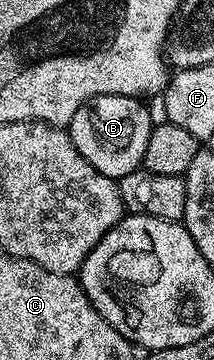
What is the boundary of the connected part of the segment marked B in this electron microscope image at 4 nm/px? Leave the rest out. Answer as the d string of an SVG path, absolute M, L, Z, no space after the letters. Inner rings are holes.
M102 94L87 99L77 108L69 133L77 152L81 152L81 156L85 156L85 160L93 164L97 172L118 180L142 167L153 119L141 103L139 98Z

